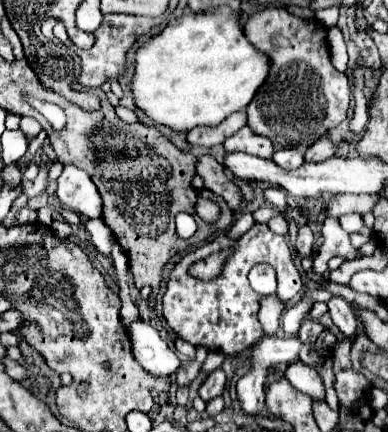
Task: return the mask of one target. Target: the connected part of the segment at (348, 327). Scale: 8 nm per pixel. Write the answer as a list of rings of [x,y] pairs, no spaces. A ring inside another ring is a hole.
[[[333,296],[327,306],[329,306],[329,314],[331,314],[333,324],[345,334],[345,338],[353,338],[353,334],[357,330],[357,322],[355,322],[355,316],[353,316],[351,304],[347,304],[339,296]]]

